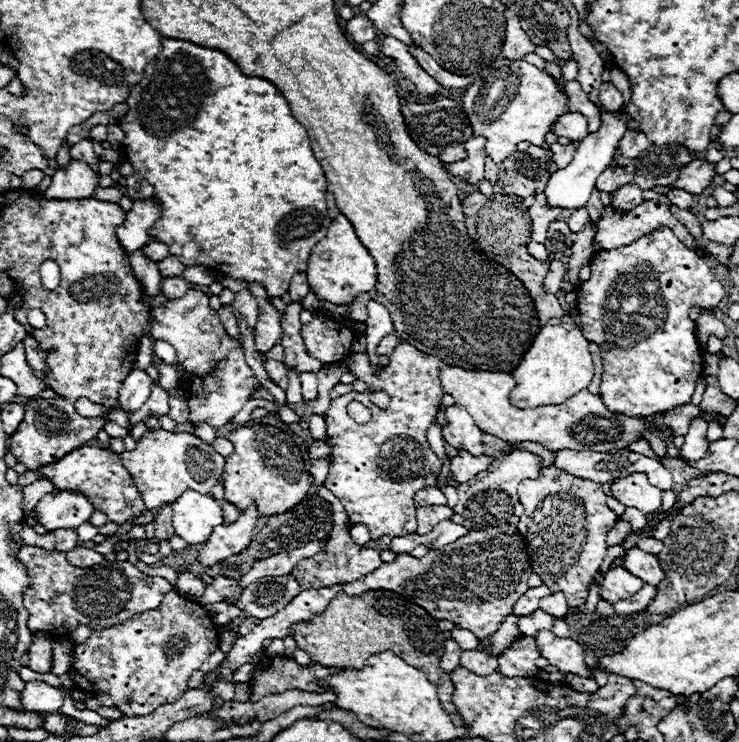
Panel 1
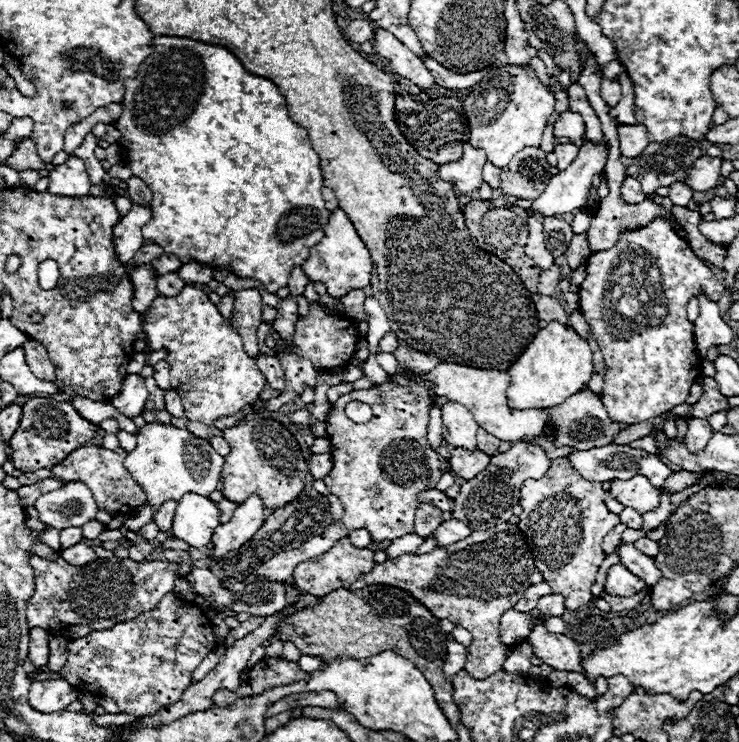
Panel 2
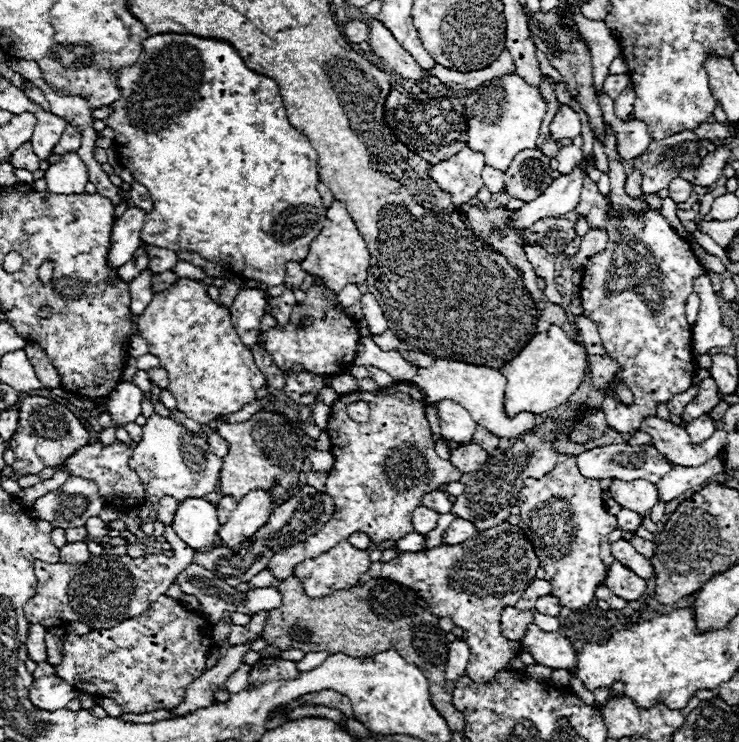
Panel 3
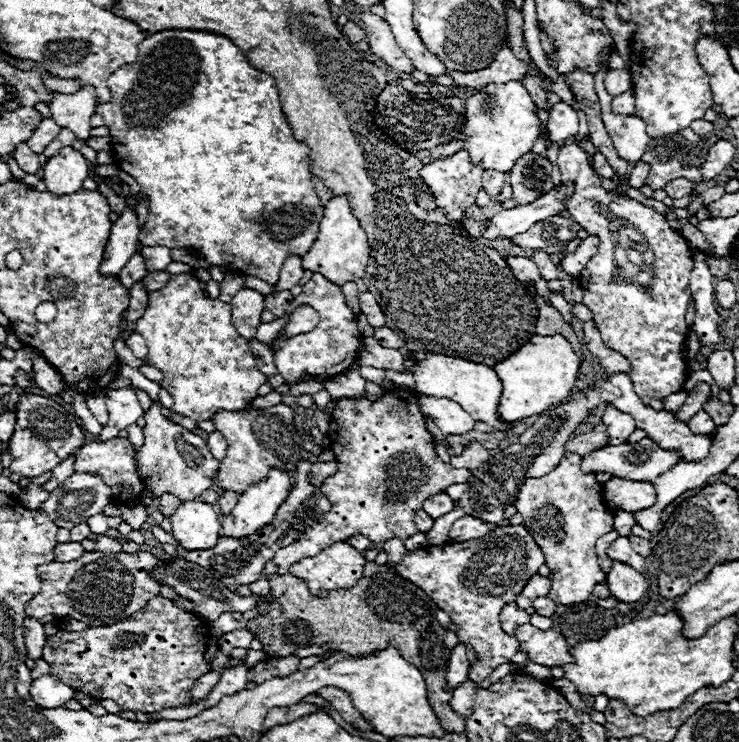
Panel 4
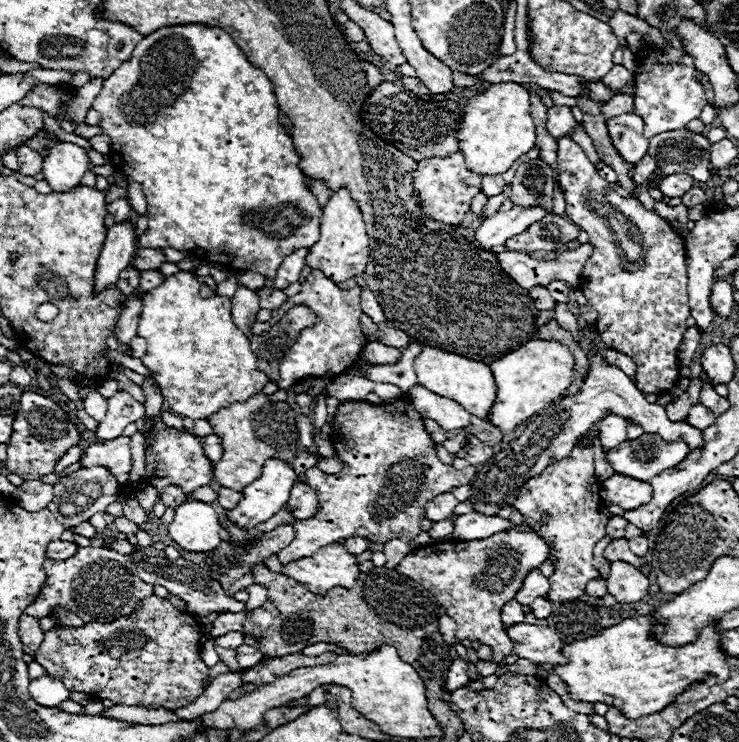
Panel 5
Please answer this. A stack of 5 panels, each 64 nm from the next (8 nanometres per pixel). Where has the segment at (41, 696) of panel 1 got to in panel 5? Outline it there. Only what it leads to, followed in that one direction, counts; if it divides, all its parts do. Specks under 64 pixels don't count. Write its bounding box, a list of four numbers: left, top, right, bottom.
[30,676,70,708]

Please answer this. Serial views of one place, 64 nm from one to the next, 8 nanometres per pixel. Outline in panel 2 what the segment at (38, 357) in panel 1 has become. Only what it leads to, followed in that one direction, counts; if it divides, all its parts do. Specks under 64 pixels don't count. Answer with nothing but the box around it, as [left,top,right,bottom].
[24,340,54,382]

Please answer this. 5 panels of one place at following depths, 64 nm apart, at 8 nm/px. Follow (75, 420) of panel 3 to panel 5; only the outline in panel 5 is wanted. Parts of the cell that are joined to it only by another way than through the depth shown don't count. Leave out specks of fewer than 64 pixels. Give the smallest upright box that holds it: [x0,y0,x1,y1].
[6,394,80,480]

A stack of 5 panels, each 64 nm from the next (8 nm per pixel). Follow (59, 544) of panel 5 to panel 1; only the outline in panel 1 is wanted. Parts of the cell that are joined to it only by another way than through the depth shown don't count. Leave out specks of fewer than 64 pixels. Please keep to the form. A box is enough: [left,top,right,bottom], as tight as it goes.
[66,548,106,568]

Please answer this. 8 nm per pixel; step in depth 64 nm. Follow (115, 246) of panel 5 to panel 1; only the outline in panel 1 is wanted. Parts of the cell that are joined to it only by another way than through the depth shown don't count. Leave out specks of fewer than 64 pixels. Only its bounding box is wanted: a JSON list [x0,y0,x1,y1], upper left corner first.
[116,196,162,254]

